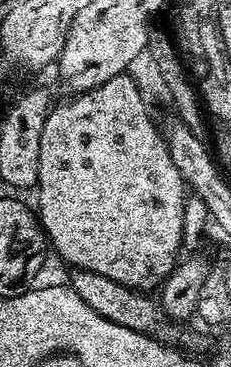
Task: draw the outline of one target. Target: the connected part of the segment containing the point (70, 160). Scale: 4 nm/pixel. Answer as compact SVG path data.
M128 72L115 75L115 79L107 79L94 89L88 89L86 93L79 93L68 98L62 105L54 104L46 117L43 125L43 133L40 136L38 179L35 184L37 191L37 205L35 212L45 229L48 244L69 264L73 269L86 269L95 271L95 275L107 275L107 279L115 279L115 283L123 283L127 287L138 291L153 291L164 282L172 273L173 268L179 264L177 252L183 249L183 217L185 200L187 198L187 186L169 154L169 142L157 130L155 122L149 118L149 109L146 98L141 96L139 87L129 77Z

